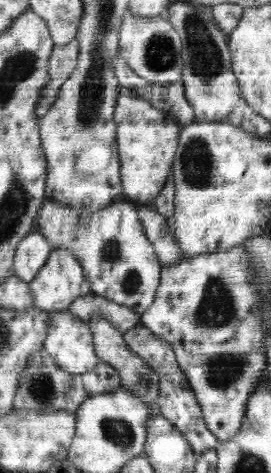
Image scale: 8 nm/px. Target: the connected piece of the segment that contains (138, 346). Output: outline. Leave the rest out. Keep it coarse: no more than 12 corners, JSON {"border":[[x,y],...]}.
{"border":[[142,323],[130,353],[158,374],[156,410],[197,455],[216,449],[173,347]]}

